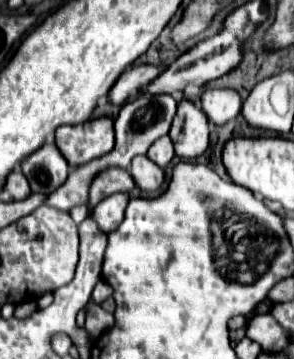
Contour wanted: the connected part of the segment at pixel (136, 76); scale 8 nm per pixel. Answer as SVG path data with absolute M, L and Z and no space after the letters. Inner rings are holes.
M143 64L143 66L133 66L129 70L125 70L119 80L113 84L111 92L109 92L109 102L113 106L123 106L131 96L135 96L137 92L141 92L153 78L157 78L163 72L163 66L151 66L151 64Z

